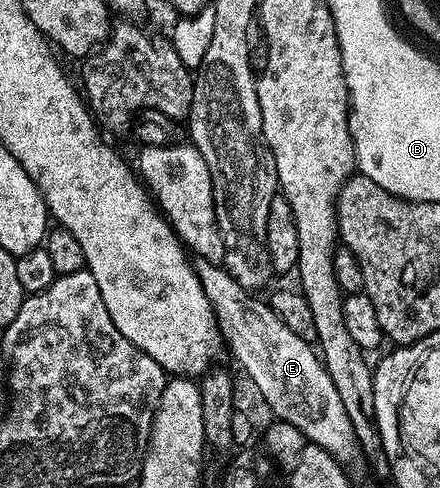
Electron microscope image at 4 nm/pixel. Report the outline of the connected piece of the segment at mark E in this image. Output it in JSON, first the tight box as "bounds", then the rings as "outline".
{"bounds":[194,260,365,470],"outline":[[[196,260],[194,266],[205,295],[209,295],[229,353],[231,349],[248,379],[255,384],[256,391],[263,396],[264,403],[275,412],[274,416],[297,427],[304,442],[329,451],[329,455],[348,470],[362,470],[365,462],[353,423],[349,423],[341,395],[337,395],[337,387],[333,387],[333,379],[329,379],[329,371],[323,366],[316,346],[289,331],[270,304],[259,298],[262,296],[241,287],[222,264]]]}

